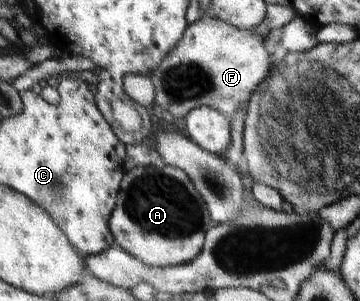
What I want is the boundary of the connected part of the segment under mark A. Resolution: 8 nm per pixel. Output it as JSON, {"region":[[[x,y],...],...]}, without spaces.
{"region":[[[166,164],[160,168],[145,166],[127,171],[108,221],[115,244],[151,267],[192,262],[201,253],[207,230],[212,227],[207,204],[188,175]]]}

